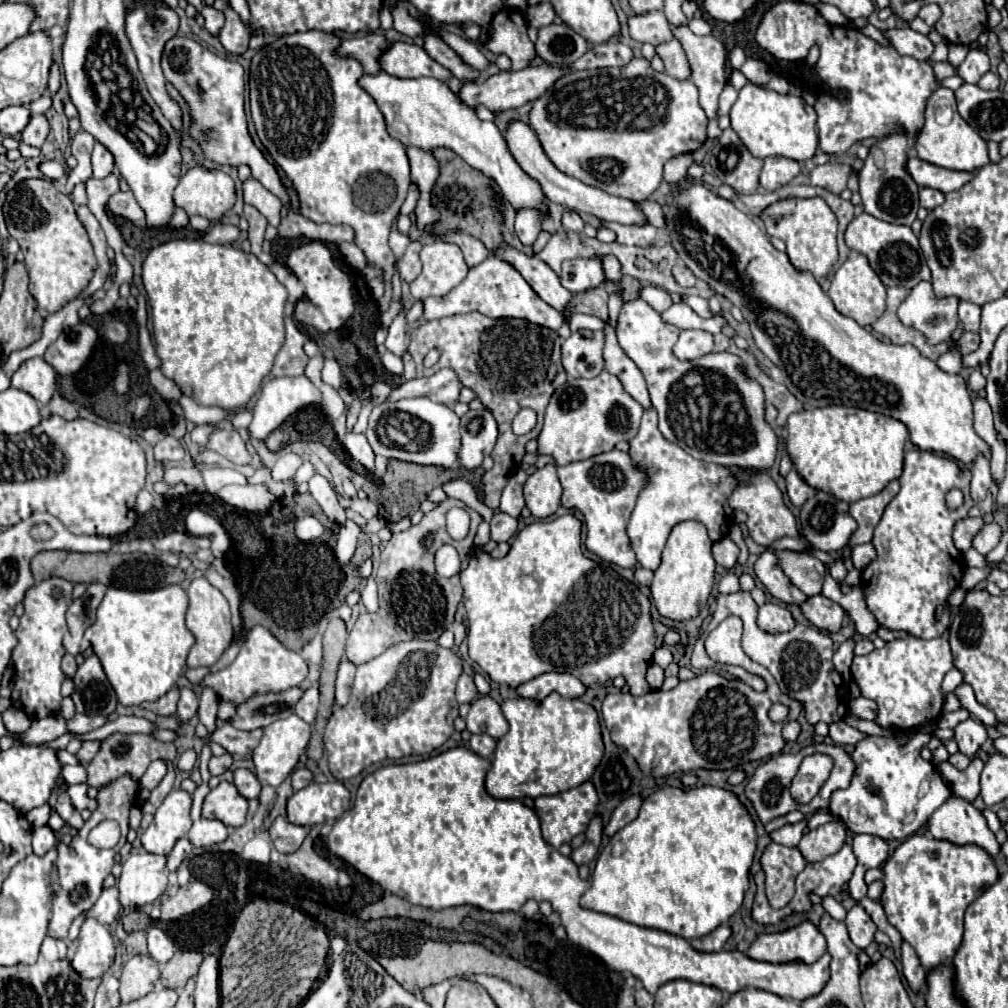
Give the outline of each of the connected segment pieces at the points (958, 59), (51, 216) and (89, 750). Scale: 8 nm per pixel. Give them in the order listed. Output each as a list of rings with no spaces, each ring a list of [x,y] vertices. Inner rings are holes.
[[[951,44],[951,46],[949,46],[949,58],[947,58],[947,62],[949,62],[953,68],[957,68],[957,66],[965,60],[967,52],[969,52],[969,46],[965,46],[965,44]]]
[[[33,178],[7,192],[3,214],[11,238],[19,242],[25,254],[29,292],[37,300],[37,306],[49,314],[61,310],[81,294],[95,272],[95,254],[83,224],[75,216],[71,198],[59,192],[51,180]]]
[[[89,740],[81,746],[81,750],[77,752],[77,758],[81,760],[81,764],[87,764],[99,752],[99,748],[101,748],[101,740]]]

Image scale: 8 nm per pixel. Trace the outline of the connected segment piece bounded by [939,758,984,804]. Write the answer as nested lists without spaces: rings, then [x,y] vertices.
[[[972,758],[968,767],[967,770],[959,772],[949,762],[943,762],[939,766],[939,774],[957,798],[963,798],[973,804],[975,798],[979,796],[979,776],[981,776],[984,763],[981,762],[981,758]]]

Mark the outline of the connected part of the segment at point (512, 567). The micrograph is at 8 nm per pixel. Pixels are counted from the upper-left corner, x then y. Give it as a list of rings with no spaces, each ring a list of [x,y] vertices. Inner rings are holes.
[[[573,514],[525,526],[503,558],[491,558],[483,552],[475,554],[461,572],[461,584],[469,618],[469,658],[477,662],[493,682],[517,688],[539,674],[555,670],[577,676],[585,686],[591,686],[593,682],[605,684],[617,676],[625,676],[633,696],[651,692],[651,686],[645,680],[645,670],[655,652],[649,614],[651,604],[627,578],[581,554],[581,520]]]

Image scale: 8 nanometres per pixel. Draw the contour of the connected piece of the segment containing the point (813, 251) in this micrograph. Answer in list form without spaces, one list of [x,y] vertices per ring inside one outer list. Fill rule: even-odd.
[[[807,198],[807,200],[781,200],[767,210],[763,210],[761,220],[769,236],[781,238],[787,244],[787,256],[797,270],[811,272],[815,278],[823,278],[831,272],[833,264],[839,258],[837,252],[837,218],[827,208],[825,200]]]

